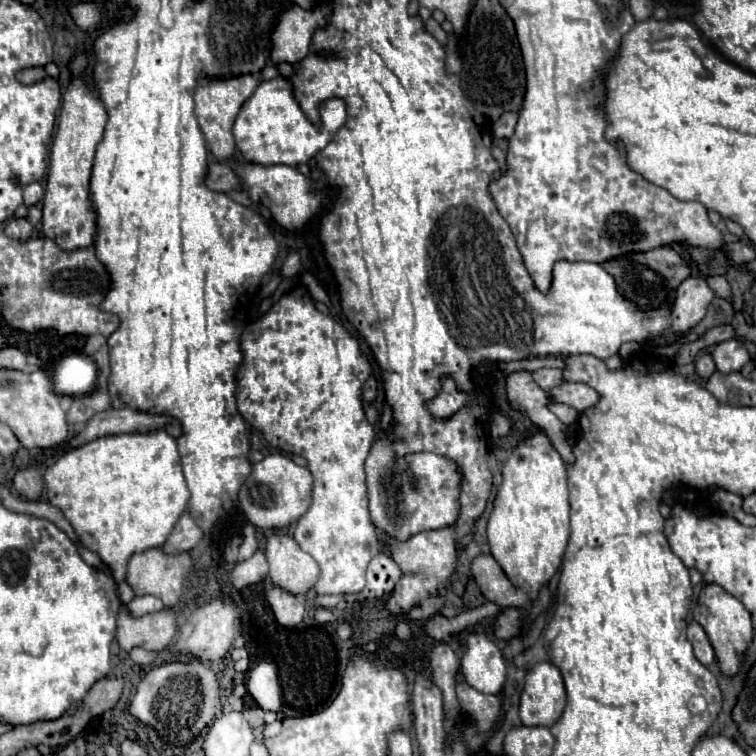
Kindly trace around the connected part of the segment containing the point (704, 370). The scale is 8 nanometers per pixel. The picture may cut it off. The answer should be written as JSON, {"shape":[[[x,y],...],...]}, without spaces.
{"shape":[[[702,354],[702,356],[696,360],[696,374],[698,374],[702,380],[708,380],[714,370],[716,370],[716,366],[714,366],[714,362],[712,362],[712,356]]]}

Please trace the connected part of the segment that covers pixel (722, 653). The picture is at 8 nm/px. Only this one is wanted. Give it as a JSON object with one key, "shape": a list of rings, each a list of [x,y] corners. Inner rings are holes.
{"shape":[[[708,584],[704,586],[698,604],[694,608],[694,620],[700,622],[702,628],[706,630],[716,650],[716,658],[720,660],[722,672],[736,674],[736,670],[740,668],[740,654],[744,654],[746,648],[752,644],[752,634],[754,634],[750,612],[744,608],[744,604],[734,596],[730,596],[728,592],[724,592],[724,588],[720,588],[718,584]]]}

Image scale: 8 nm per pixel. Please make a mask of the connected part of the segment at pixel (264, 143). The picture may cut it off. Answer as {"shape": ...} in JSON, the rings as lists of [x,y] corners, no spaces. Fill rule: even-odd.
{"shape":[[[284,78],[262,80],[252,98],[248,98],[236,118],[234,124],[234,140],[236,148],[248,162],[272,166],[272,164],[288,164],[298,166],[306,164],[320,152],[334,134],[346,122],[346,102],[342,98],[330,98],[320,104],[320,120],[322,124],[314,124],[300,108],[298,100],[294,98],[294,84]]]}

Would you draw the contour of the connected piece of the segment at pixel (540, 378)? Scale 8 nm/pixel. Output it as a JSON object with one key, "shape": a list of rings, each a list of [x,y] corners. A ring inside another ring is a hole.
{"shape":[[[540,368],[540,370],[534,370],[532,372],[532,378],[534,382],[550,396],[550,390],[564,384],[564,374],[562,374],[562,368]]]}

